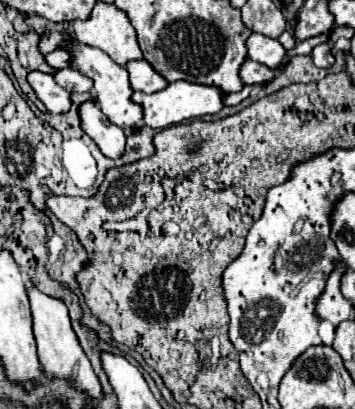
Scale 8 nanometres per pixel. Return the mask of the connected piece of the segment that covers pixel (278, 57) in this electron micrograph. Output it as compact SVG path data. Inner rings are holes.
M252 34L246 42L248 46L248 58L254 62L260 62L264 66L268 66L270 70L278 70L284 66L284 58L286 58L286 50L284 46L268 36L260 36L260 34Z

